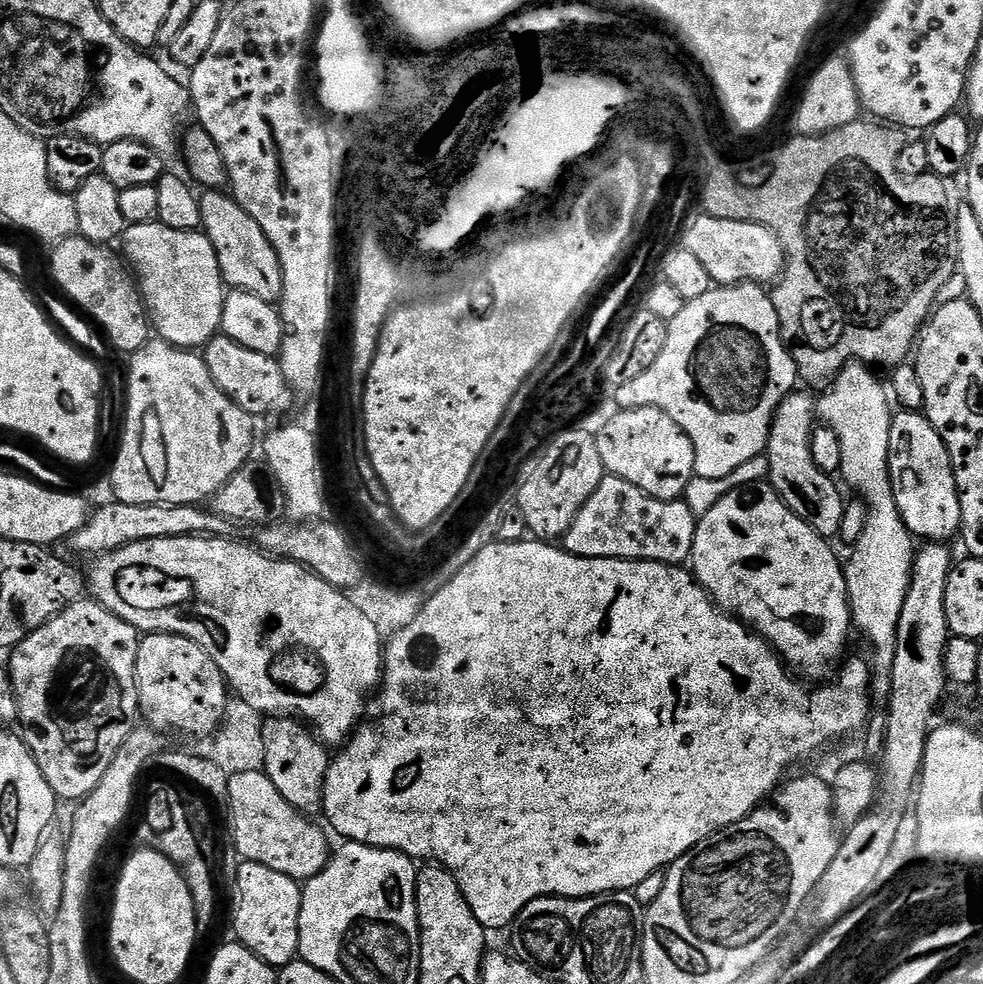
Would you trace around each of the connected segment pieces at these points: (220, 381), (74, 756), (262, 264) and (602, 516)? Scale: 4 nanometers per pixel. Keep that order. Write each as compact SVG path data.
M223 334L216 335L210 343L205 344L202 349L202 355L205 366L210 370L210 378L214 378L214 382L218 387L220 387L238 407L242 410L246 410L249 416L253 418L268 416L275 408L280 412L284 412L291 406L292 400L294 401L294 393L292 389L288 387L277 357L258 354L258 350L246 350L246 346L234 342L234 338Z
M81 598L72 603L69 608L62 609L54 618L50 618L50 622L46 622L41 628L34 630L23 642L11 649L12 661L7 661L6 667L12 678L12 689L16 695L18 720L19 723L25 724L23 735L26 737L28 748L32 751L32 757L38 762L38 770L42 770L42 778L46 778L46 782L50 782L50 790L54 790L54 794L61 801L79 802L90 795L98 786L98 782L102 782L102 774L106 774L106 770L110 770L110 762L114 762L114 758L124 747L124 741L128 739L128 735L137 727L136 716L138 720L141 711L138 686L136 685L136 663L141 639L141 633L137 632L134 626L130 626L130 622L122 622L122 618L118 618L113 612L103 608L97 600Z
M205 191L200 196L200 209L200 228L214 246L225 285L238 292L258 294L258 298L276 304L284 295L282 262L278 262L274 246L266 238L266 234L262 234L262 226L258 226L258 222L254 222L254 218L250 218L250 214L242 210L235 198L223 191Z
M606 474L598 482L598 490L586 498L586 506L578 510L578 518L562 538L562 547L582 558L653 560L684 566L692 555L697 523L697 516L683 499L659 500L622 478Z

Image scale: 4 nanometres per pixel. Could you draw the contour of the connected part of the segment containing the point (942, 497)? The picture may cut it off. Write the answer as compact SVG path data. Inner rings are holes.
M900 410L892 417L888 473L894 490L894 502L902 522L913 537L924 542L948 542L959 533L962 522L960 495L956 489L950 454L923 411Z

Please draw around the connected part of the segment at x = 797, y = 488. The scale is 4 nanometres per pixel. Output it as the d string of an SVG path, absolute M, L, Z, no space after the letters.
M793 391L791 396L787 396L778 406L776 417L772 420L772 429L770 430L770 438L768 439L768 447L766 455L768 457L768 475L772 488L784 500L786 506L794 514L798 514L798 518L802 518L809 524L814 531L825 538L839 537L840 527L842 526L842 516L846 497L840 493L841 485L835 484L833 477L827 472L818 470L818 462L814 462L814 454L812 453L812 429L817 423L816 400L808 397L807 391Z

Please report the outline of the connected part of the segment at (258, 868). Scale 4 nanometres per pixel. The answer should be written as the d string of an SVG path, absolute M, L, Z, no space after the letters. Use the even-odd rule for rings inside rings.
M250 864L239 865L236 872L236 917L232 924L236 927L235 939L249 948L258 958L262 958L271 968L285 968L291 960L297 959L298 918L302 906L301 885L270 866Z

